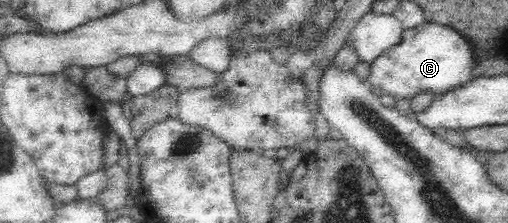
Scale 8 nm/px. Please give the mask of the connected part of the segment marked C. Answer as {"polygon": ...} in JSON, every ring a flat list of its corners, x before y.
{"polygon":[[426,22,418,26,404,29,402,40,382,53,372,64,369,64,370,74,367,79,372,86,378,86,382,93,391,94,396,100,406,98,410,100,420,93,430,93,434,97,461,89,469,85,474,78,482,77,481,58,478,57,478,46,464,33,454,27,441,25,435,22]]}

